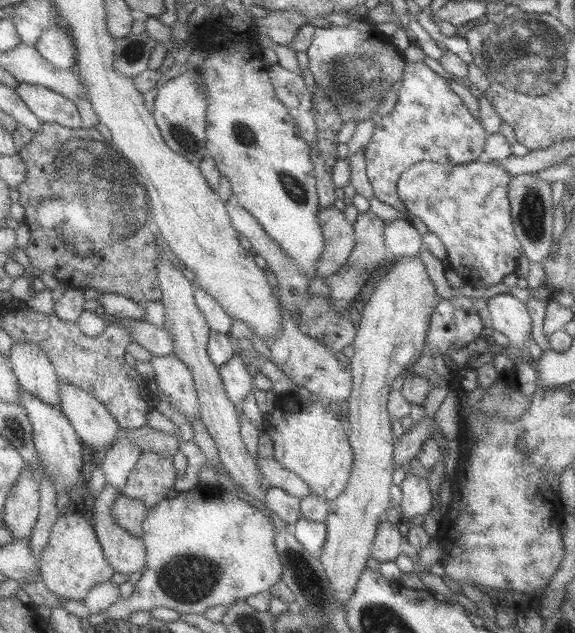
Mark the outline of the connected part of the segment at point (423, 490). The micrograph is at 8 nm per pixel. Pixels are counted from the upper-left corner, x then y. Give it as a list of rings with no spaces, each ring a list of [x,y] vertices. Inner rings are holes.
[[[408,475],[400,485],[402,498],[397,508],[406,518],[426,516],[432,510],[432,490],[426,478]]]

